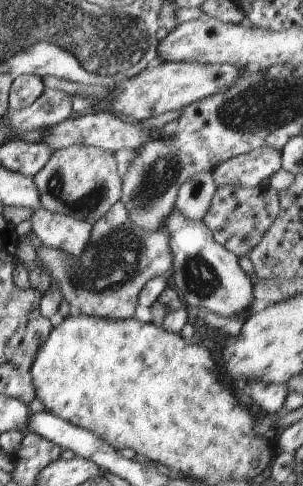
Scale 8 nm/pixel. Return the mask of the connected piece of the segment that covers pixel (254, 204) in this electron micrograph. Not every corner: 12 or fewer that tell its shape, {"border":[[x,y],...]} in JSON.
{"border":[[215,188],[202,220],[238,258],[276,219],[277,192]]}

